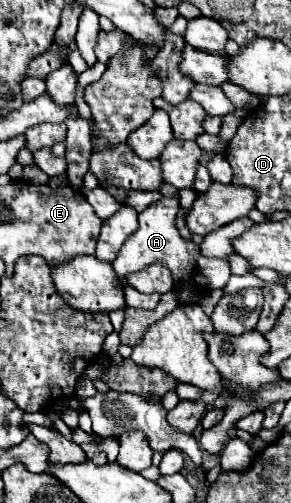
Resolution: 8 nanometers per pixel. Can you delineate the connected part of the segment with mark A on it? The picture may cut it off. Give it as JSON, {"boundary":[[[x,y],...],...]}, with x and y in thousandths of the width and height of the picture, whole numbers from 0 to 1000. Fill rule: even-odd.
{"boundary":[[[550,394],[543,402],[515,406],[495,421],[474,425],[474,457],[433,477],[419,497],[405,501],[405,513],[385,521],[385,533],[412,561],[467,537],[488,537],[515,525],[564,525],[598,545],[605,569],[660,569],[680,577],[735,577],[770,573],[790,553],[790,529],[777,517],[715,517],[687,505],[687,493],[667,481],[632,477],[605,457],[605,425],[612,425],[612,394]],[[694,541],[694,545],[674,545]],[[433,545],[433,549],[426,549]],[[708,569],[708,573],[701,573]]]}

